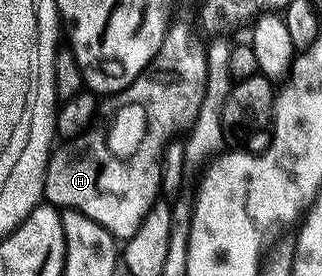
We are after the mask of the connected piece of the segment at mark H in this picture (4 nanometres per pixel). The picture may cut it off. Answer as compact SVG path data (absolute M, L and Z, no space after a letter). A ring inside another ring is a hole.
M175 21L173 25L169 27L166 31L166 35L164 36L164 50L158 50L159 56L162 57L160 63L163 63L166 67L166 70L170 70L170 72L176 72L178 76L180 76L180 92L174 92L172 95L165 95L163 101L156 101L156 103L151 103L150 106L150 117L151 124L150 129L145 131L143 134L143 139L140 140L139 147L136 148L133 155L129 158L118 158L114 154L112 154L106 145L105 141L98 140L98 142L89 142L86 139L86 136L78 136L73 139L74 146L62 146L59 145L57 149L55 149L53 156L50 157L50 163L48 164L48 172L46 173L46 183L44 184L44 192L46 193L45 201L49 203L49 205L55 208L65 208L68 210L81 210L84 216L88 216L89 218L94 218L96 220L96 224L100 224L106 229L106 231L115 238L115 240L125 240L127 238L132 237L132 235L136 232L136 228L140 228L140 224L142 223L142 218L144 216L148 216L148 212L152 207L154 207L154 203L159 201L160 195L162 193L162 168L163 168L163 150L166 149L166 146L172 141L175 136L178 136L183 130L183 132L189 131L191 127L193 127L195 120L198 119L198 113L200 112L200 104L202 103L202 97L204 96L204 92L206 91L206 55L207 51L203 49L201 45L194 49L194 58L188 54L188 43L186 43L186 36L188 36L188 32L191 30L191 27L187 25L187 23L182 23Z

